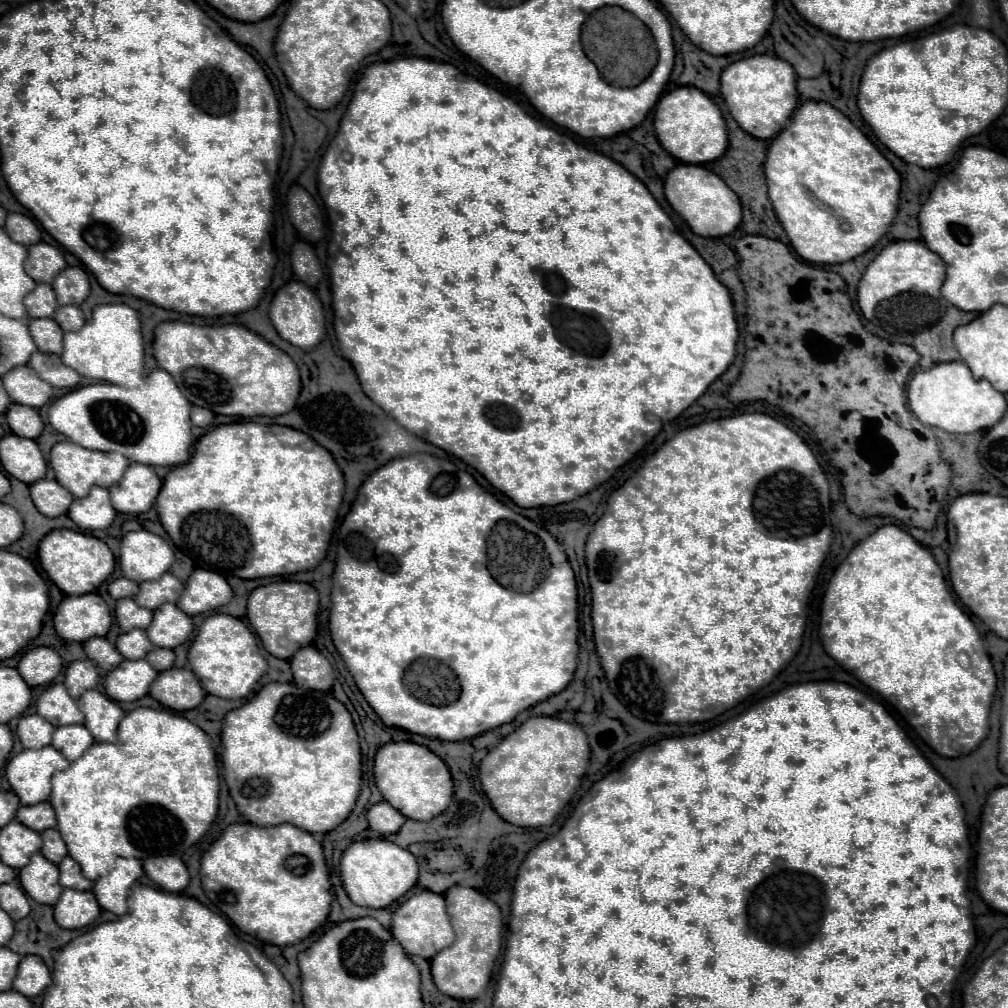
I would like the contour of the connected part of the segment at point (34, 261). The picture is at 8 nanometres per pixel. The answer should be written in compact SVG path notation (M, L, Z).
M38 242L28 248L28 260L24 262L24 268L32 280L50 284L54 276L66 268L66 260L56 246Z

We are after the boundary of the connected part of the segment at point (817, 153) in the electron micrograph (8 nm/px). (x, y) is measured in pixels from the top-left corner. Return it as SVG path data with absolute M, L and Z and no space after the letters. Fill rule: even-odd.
M808 100L804 102L796 114L792 116L788 128L784 128L772 142L770 142L766 154L766 162L764 162L764 174L766 178L766 186L768 186L768 196L770 202L774 206L774 212L780 220L780 224L784 226L790 244L794 246L794 250L808 262L814 264L840 264L840 262L848 262L854 260L856 256L864 254L866 250L870 250L886 232L896 217L898 212L898 202L900 202L900 176L898 172L892 168L892 164L880 154L880 150L864 136L860 129L856 127L840 110L836 110L834 106L830 106L828 102L816 102L816 100Z

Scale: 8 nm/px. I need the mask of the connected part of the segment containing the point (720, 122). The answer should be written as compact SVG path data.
M680 86L660 98L654 128L662 148L680 162L688 164L712 162L720 158L728 146L726 125L718 106L694 86Z

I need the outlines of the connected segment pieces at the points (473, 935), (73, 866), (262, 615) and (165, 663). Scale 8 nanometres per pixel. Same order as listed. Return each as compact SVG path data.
M452 886L446 894L446 910L452 920L456 942L444 952L438 952L432 964L432 978L440 992L458 998L458 1000L474 1000L490 982L490 974L500 952L502 944L502 916L500 908L482 892L468 886Z
M66 856L66 858L58 864L58 868L60 868L60 884L62 884L64 888L80 888L80 890L92 888L92 882L82 876L80 864L78 864L74 858Z
M280 580L266 586L258 586L248 596L246 617L253 630L260 636L264 648L276 656L288 660L298 648L308 646L316 634L316 610L318 592L312 584Z
M154 648L146 656L146 660L152 664L152 668L156 668L158 672L164 672L174 666L174 652L170 648Z

